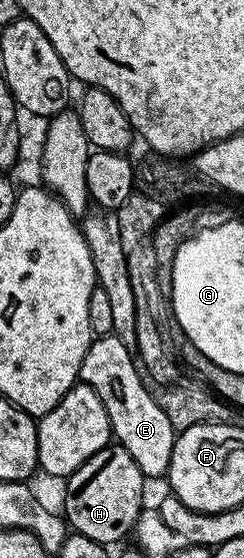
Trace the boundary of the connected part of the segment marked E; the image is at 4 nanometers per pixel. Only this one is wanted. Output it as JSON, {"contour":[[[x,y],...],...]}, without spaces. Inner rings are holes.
{"contour":[[[113,334],[91,339],[78,371],[78,380],[96,390],[100,402],[104,402],[104,410],[108,410],[113,439],[132,454],[132,462],[140,466],[142,475],[147,478],[165,477],[170,471],[176,433],[164,410],[156,406],[130,347]]]}

